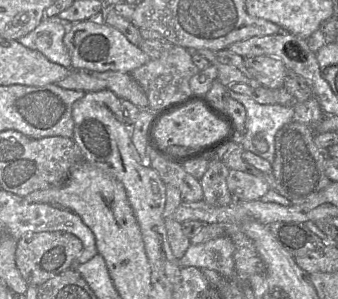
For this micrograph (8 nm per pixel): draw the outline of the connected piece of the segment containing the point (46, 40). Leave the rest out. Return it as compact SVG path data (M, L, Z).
M45 17L28 35L18 41L25 47L41 52L48 60L65 68L71 68L71 57L63 39L68 24L58 17Z

